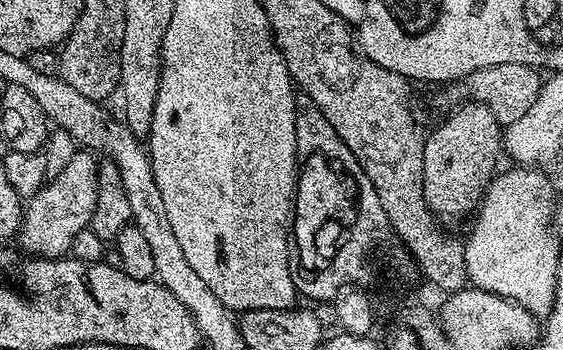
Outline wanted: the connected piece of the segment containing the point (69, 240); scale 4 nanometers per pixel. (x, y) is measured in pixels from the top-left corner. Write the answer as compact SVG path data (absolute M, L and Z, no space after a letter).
M76 150L72 154L72 162L60 170L60 174L49 177L40 191L25 201L22 209L22 225L18 228L16 244L23 253L40 256L43 260L57 260L65 257L66 252L74 244L74 239L90 227L92 210L96 210L96 174L99 161L95 153L90 150Z

